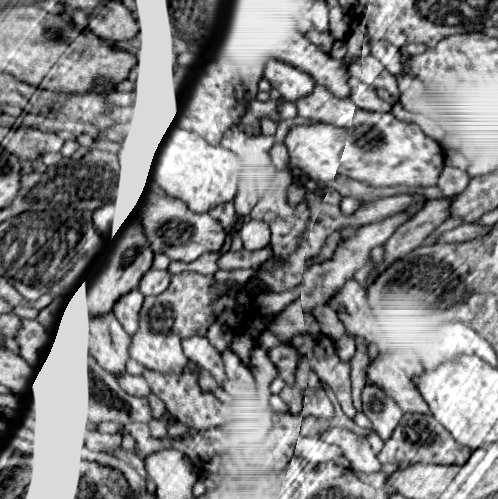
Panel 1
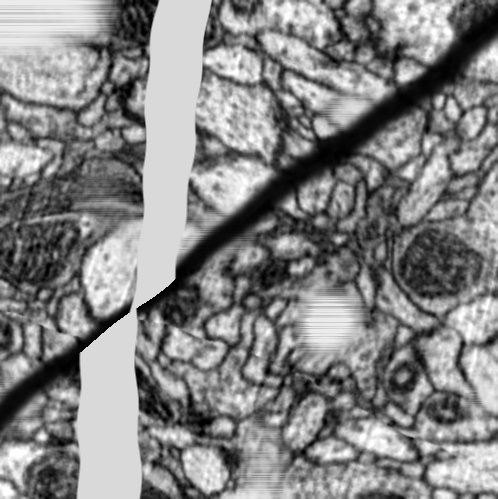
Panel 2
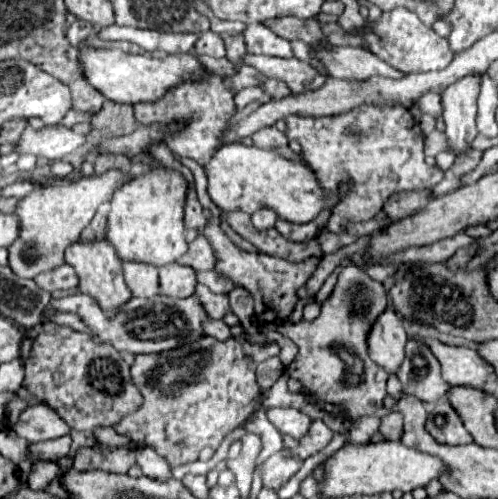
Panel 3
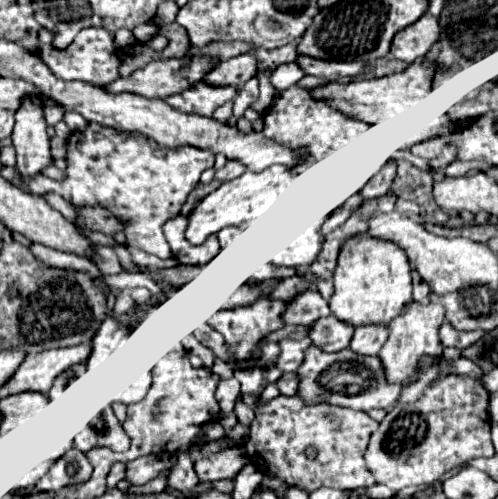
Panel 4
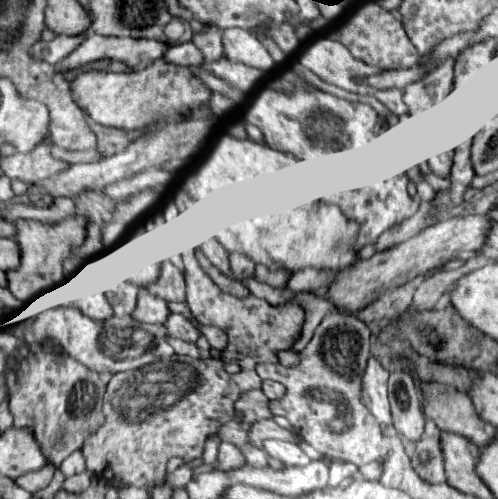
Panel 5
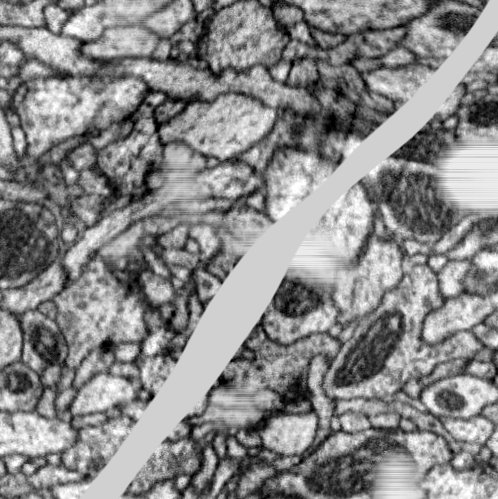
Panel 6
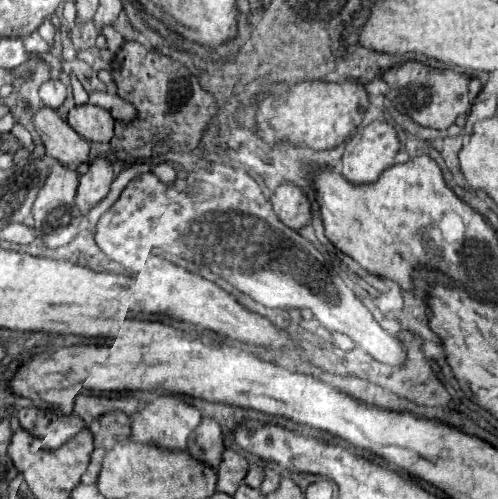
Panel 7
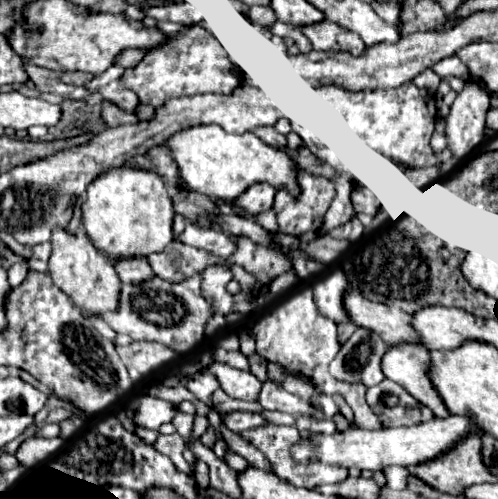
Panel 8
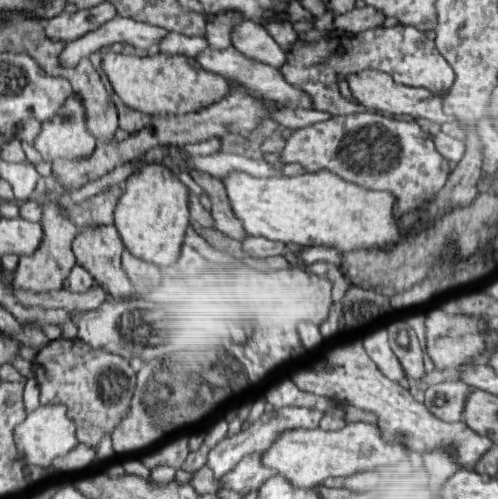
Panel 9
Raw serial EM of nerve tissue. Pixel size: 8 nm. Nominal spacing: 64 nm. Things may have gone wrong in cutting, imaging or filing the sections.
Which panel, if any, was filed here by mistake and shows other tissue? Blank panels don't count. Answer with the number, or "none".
7

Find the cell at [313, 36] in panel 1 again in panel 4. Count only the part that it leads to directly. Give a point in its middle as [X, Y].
[178, 41]

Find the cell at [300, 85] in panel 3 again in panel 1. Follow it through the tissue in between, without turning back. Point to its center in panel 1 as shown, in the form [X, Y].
[320, 107]

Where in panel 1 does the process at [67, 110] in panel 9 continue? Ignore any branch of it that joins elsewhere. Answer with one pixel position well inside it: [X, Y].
[30, 143]

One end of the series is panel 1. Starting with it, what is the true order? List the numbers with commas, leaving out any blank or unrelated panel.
1, 2, 6, 8, 4, 3, 5, 9

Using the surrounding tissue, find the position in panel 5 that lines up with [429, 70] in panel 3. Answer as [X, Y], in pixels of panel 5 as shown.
[394, 65]

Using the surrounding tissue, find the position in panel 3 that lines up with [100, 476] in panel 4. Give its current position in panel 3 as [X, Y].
[409, 433]

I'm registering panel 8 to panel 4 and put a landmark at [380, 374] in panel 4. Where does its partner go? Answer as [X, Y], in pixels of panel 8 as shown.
[113, 295]

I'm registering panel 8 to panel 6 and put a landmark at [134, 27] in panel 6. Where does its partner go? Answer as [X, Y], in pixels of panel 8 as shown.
[334, 25]

